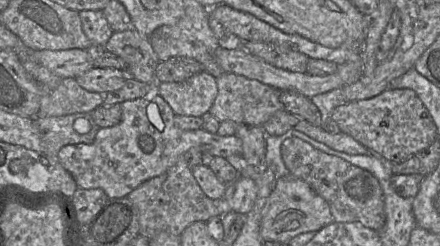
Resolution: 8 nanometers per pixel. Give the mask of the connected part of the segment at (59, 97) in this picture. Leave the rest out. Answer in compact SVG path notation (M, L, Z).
M66 78L41 98L38 117L91 113L104 105L104 95L82 88L75 78Z

